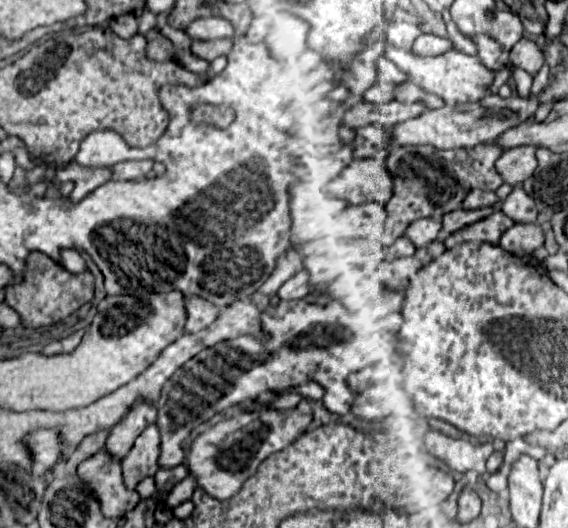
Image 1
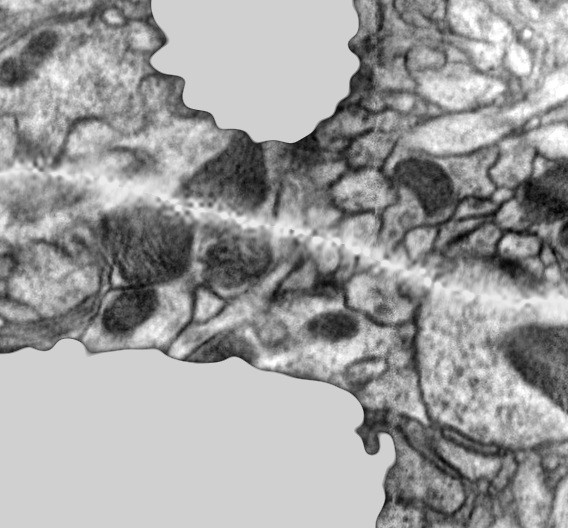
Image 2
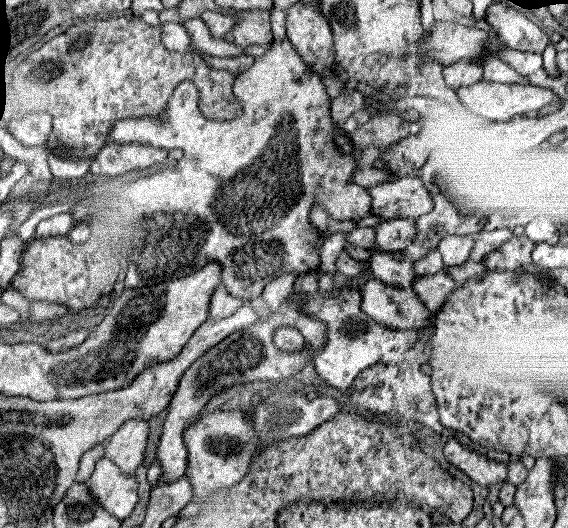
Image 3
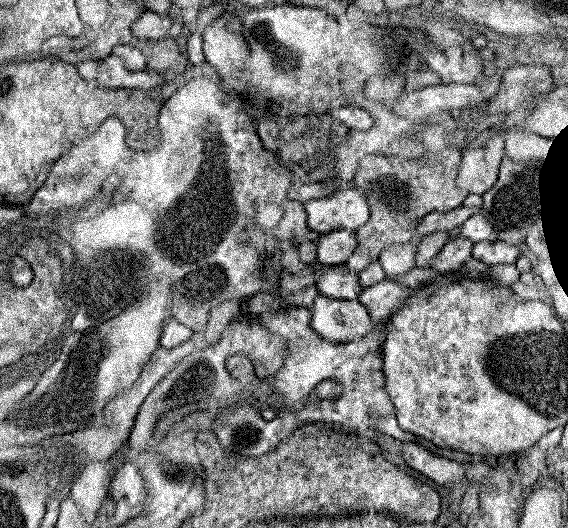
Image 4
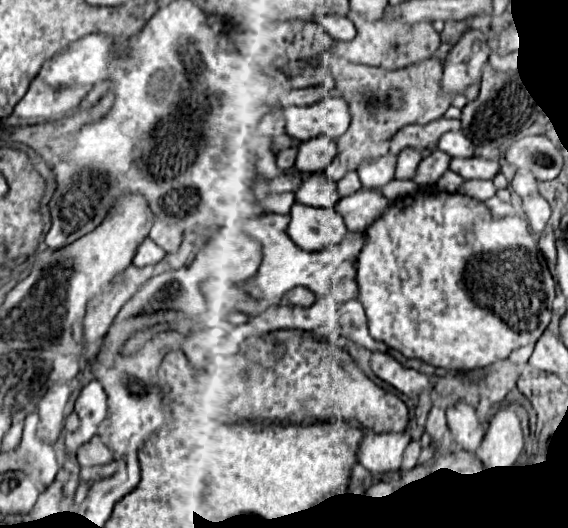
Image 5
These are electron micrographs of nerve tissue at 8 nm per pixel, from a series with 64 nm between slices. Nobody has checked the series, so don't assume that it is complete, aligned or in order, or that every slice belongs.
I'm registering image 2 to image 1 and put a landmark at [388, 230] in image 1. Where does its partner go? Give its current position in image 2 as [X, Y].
[383, 241]

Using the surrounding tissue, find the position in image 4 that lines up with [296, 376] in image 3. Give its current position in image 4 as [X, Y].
[251, 398]

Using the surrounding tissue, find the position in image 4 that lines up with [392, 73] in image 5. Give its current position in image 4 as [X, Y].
[410, 163]

